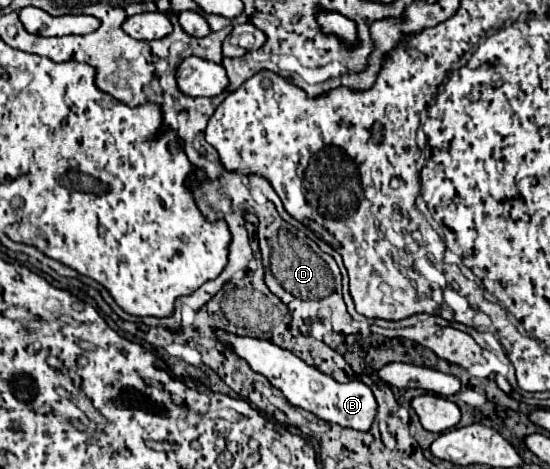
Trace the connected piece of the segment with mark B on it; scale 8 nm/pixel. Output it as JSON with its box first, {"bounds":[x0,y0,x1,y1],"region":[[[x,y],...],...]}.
{"bounds":[213,328,377,430],"region":[[[215,328],[213,332],[215,332],[215,338],[225,348],[235,350],[235,354],[239,358],[243,358],[251,366],[251,370],[263,374],[273,386],[277,386],[293,406],[309,410],[315,416],[319,416],[327,422],[345,426],[345,428],[355,428],[355,430],[369,430],[371,428],[371,422],[373,422],[373,416],[375,416],[375,410],[377,410],[377,402],[375,402],[375,396],[373,396],[371,388],[365,386],[363,382],[351,380],[351,382],[339,384],[331,376],[321,374],[313,366],[307,366],[295,354],[291,354],[289,350],[279,348],[277,344],[273,344],[269,340],[235,336],[235,334],[231,334],[227,330],[221,330],[221,328]]]}

